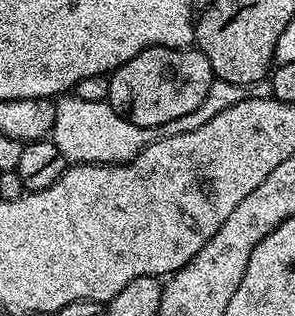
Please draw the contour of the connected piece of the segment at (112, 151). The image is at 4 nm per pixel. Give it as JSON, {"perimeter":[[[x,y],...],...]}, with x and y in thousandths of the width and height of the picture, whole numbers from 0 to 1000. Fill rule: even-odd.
{"perimeter":[[[908,253],[817,272],[814,266],[773,266],[769,259],[725,256],[719,278],[705,278],[705,304],[692,304],[692,329],[664,342],[664,354],[634,354],[600,380],[569,380],[569,392],[539,399],[478,399],[447,392],[447,380],[420,380],[386,345],[373,339],[369,320],[329,323],[325,316],[271,316],[247,304],[210,304],[183,323],[183,408],[176,415],[176,446],[203,481],[217,481],[227,516],[275,519],[281,513],[315,513],[322,519],[397,519],[407,513],[444,513],[488,465],[508,449],[525,449],[532,437],[566,437],[569,430],[610,430],[610,418],[651,418],[678,405],[678,392],[705,392],[719,367],[759,354],[759,342],[786,342],[786,329],[814,329],[814,316],[831,310],[895,310],[922,297],[922,266]]]}

